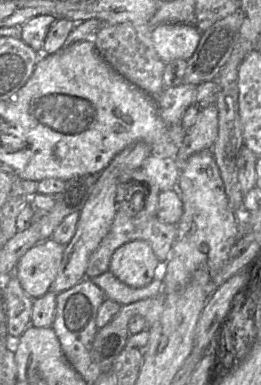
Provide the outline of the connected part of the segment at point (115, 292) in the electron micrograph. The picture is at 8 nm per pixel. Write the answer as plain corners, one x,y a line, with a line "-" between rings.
107,271
91,280
103,291
105,298
111,299
121,306
162,294
162,282
158,279
153,279
144,287
133,288

